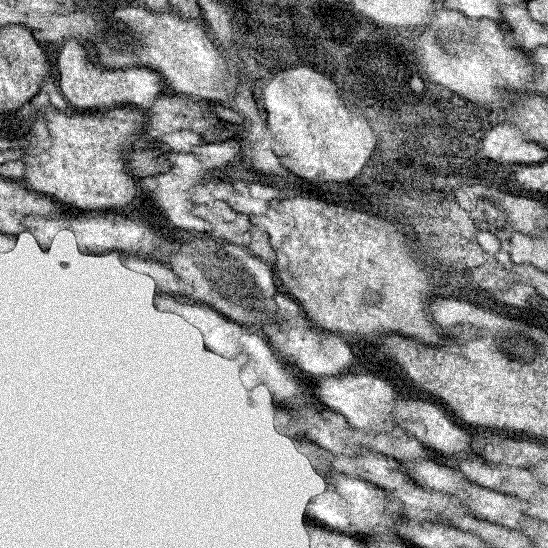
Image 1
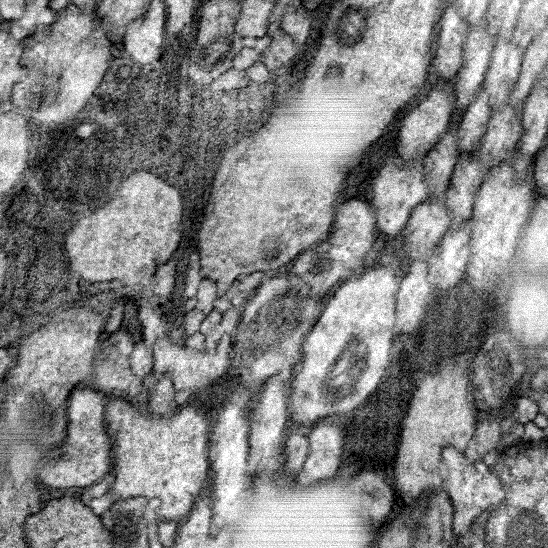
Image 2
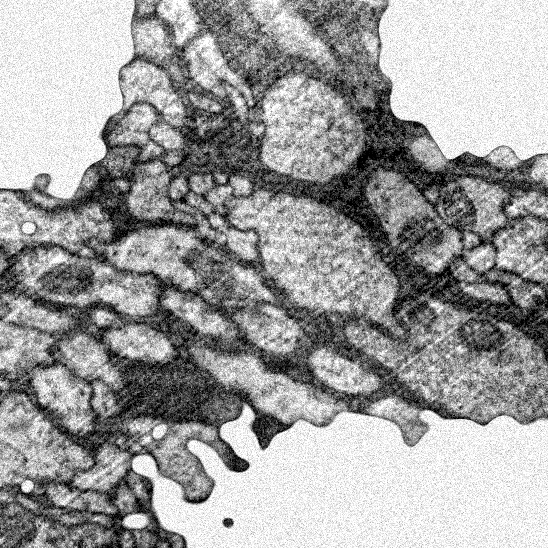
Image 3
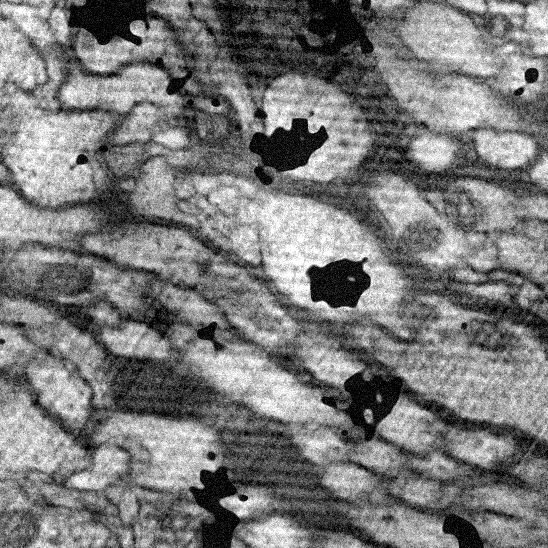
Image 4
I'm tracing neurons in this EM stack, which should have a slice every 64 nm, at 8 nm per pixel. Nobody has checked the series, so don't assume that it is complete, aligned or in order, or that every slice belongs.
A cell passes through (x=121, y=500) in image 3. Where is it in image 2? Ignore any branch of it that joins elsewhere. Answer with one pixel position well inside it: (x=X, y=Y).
(x=526, y=408)

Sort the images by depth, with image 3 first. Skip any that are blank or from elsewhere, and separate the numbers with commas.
3, 4, 1, 2

